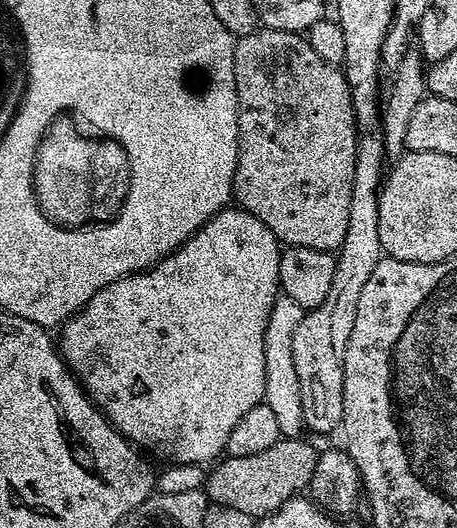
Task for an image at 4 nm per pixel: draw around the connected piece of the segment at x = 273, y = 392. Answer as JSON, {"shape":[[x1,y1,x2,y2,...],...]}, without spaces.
{"shape":[[280,295,275,301,271,317,265,330,265,390,263,400,273,410,277,418,280,433,287,438,295,438,304,431,303,403,301,402,301,382,297,382,297,366,293,366,293,332,297,330,297,322,301,322,304,309,293,302,293,298]]}

